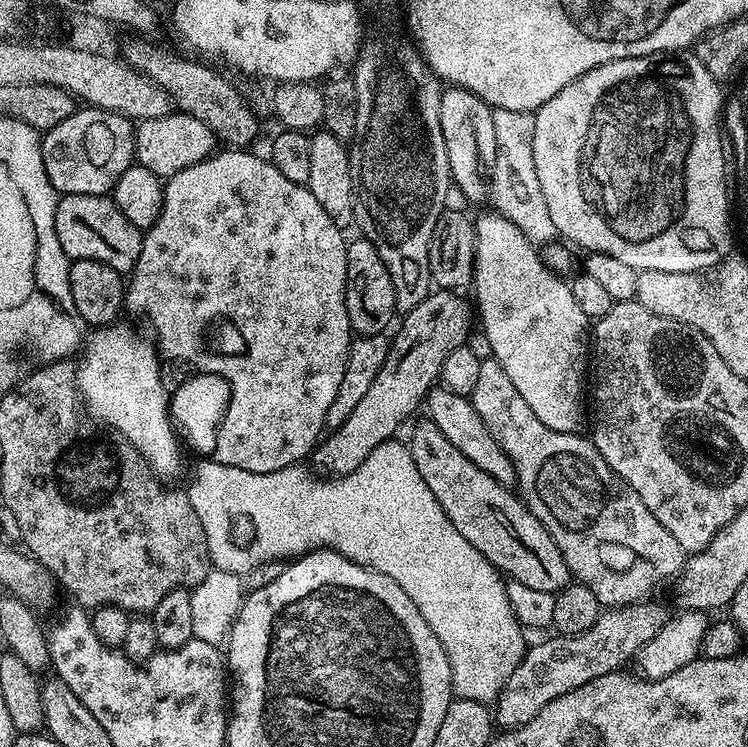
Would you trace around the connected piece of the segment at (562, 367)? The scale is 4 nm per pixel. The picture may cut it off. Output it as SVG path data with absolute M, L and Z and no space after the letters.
M495 210L487 211L482 213L480 217L475 217L474 220L476 253L474 254L474 274L472 275L471 287L473 289L476 288L476 304L474 300L474 308L478 313L479 327L486 334L486 338L490 338L492 359L500 363L502 370L506 370L506 374L510 377L510 382L514 382L514 387L518 390L518 394L522 394L522 398L529 404L530 410L534 410L534 415L541 422L546 422L546 426L550 426L550 430L579 433L581 431L580 423L583 420L585 423L586 420L586 412L584 416L584 396L586 400L586 388L584 392L584 367L587 364L589 367L590 364L590 321L588 316L582 314L582 309L577 306L574 294L572 293L571 283L545 267L537 245L528 241L526 236L512 222L508 221L506 217L500 216Z

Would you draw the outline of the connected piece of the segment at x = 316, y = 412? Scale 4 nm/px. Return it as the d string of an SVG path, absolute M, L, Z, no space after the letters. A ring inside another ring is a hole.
M217 150L202 162L194 162L194 166L186 166L186 170L178 170L167 177L164 186L162 214L158 214L158 222L143 233L142 254L138 254L138 262L133 266L126 280L126 308L136 316L145 316L152 327L151 335L157 353L165 361L168 360L200 360L199 366L205 373L216 373L224 376L232 390L229 406L221 418L217 430L217 446L215 460L226 466L238 466L238 470L250 470L250 474L270 474L274 470L289 468L291 464L300 464L311 457L312 449L320 443L326 432L326 410L330 410L330 402L334 402L334 394L338 394L338 386L342 382L342 374L346 374L346 358L354 339L350 326L350 318L346 314L346 250L348 240L345 233L334 222L330 222L330 214L318 206L318 198L310 194L310 190L298 182L290 182L272 164L271 159L255 156L252 150ZM227 322L236 328L242 336L244 349L237 356L204 356L204 331L212 323Z

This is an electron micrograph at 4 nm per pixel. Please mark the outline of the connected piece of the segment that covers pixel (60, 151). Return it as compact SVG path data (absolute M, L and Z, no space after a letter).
M84 106L70 114L66 122L58 122L58 126L43 133L40 145L46 174L57 193L65 196L103 196L111 193L118 178L122 178L122 170L133 164L136 155L136 130L133 121L125 116Z

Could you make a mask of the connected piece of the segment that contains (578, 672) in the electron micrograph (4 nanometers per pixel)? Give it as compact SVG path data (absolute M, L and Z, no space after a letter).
M641 602L625 604L623 608L609 608L601 611L598 622L577 636L553 635L553 640L544 640L525 651L520 665L510 674L506 686L500 691L500 697L494 701L494 720L501 729L517 728L546 702L554 702L554 698L562 698L570 690L578 690L578 686L586 686L594 678L602 678L602 674L619 672L624 664L631 661L662 630L666 613L660 604Z

